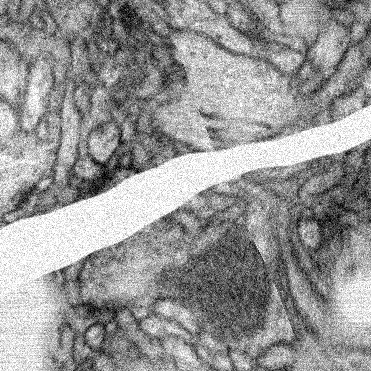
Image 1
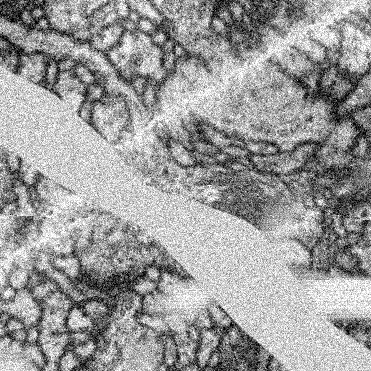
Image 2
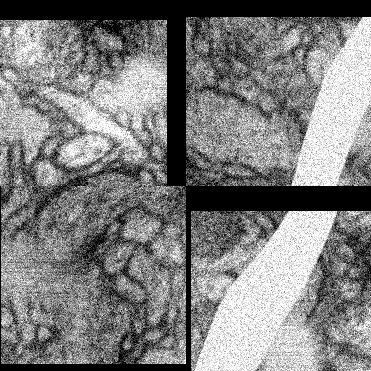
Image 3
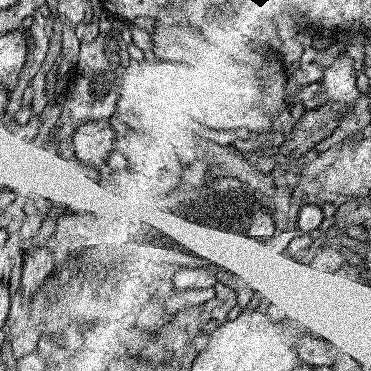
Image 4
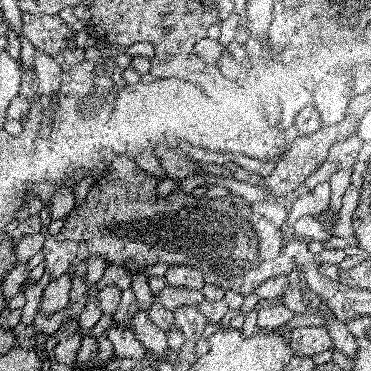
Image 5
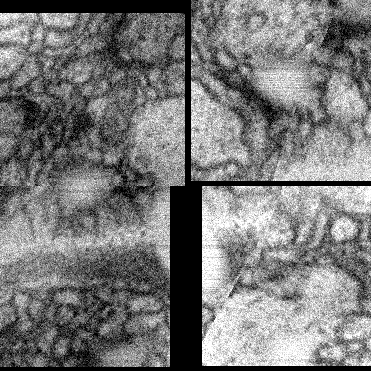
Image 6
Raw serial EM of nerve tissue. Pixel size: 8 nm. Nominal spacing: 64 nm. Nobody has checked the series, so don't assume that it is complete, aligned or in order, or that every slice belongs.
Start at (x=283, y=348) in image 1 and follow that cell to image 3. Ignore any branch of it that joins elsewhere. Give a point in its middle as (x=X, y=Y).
(x=209, y=288)

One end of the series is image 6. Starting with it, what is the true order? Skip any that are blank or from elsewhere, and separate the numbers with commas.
6, 4, 5, 1, 2, 3

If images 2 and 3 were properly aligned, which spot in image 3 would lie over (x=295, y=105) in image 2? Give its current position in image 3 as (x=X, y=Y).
(x=261, y=133)

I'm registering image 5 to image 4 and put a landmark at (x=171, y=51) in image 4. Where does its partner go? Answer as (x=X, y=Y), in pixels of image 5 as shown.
(x=166, y=68)

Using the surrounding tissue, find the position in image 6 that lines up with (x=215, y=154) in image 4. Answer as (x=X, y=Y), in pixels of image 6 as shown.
(x=209, y=198)

